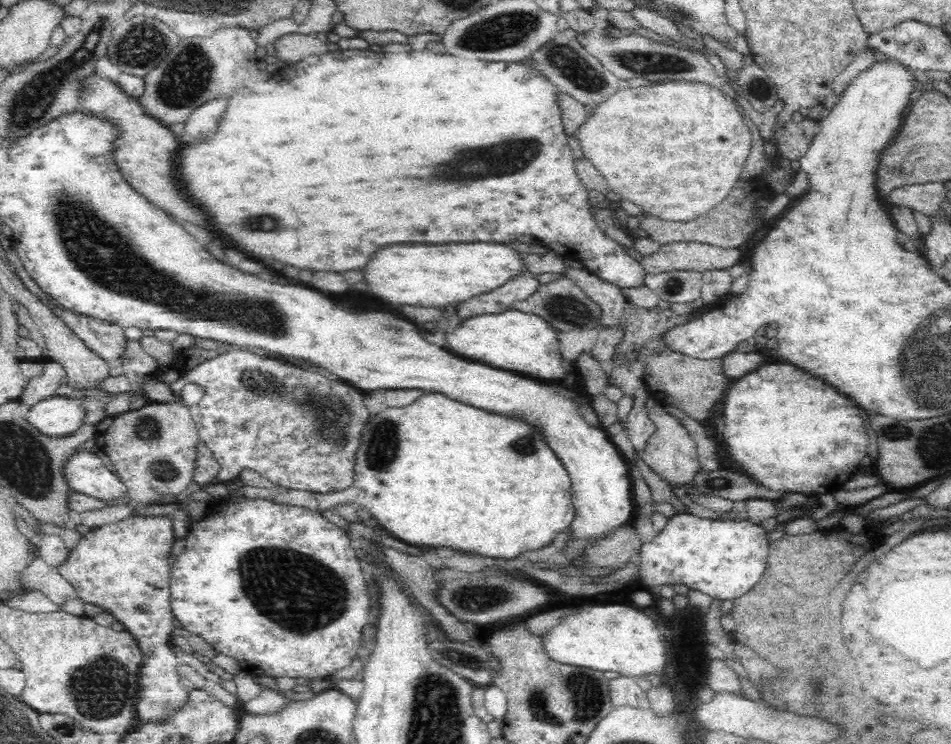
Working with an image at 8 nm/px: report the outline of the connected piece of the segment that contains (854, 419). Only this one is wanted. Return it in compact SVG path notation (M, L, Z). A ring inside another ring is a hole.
M764 363L736 382L724 400L723 439L728 453L738 461L740 470L756 477L762 485L772 490L798 492L804 495L826 494L842 488L844 483L858 473L858 462L866 456L868 436L862 430L862 418L854 402L832 386L814 380L808 372L792 363Z

